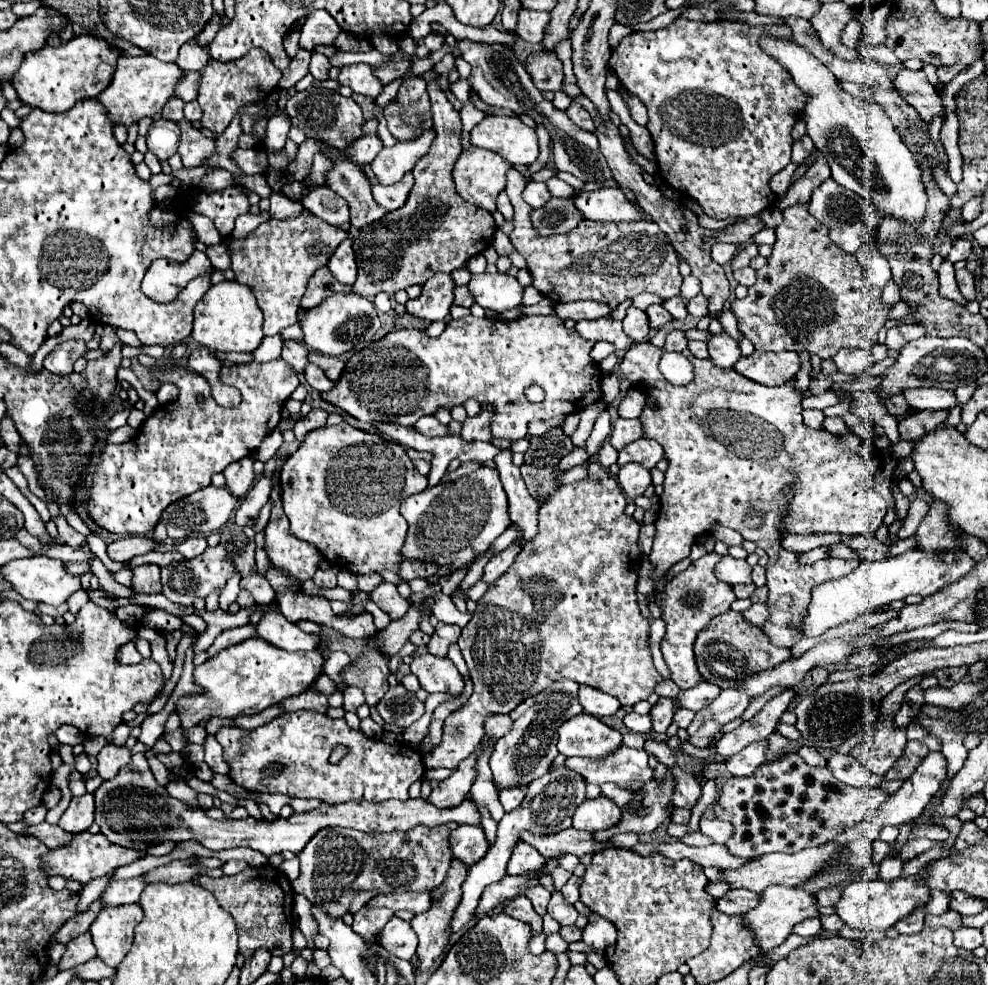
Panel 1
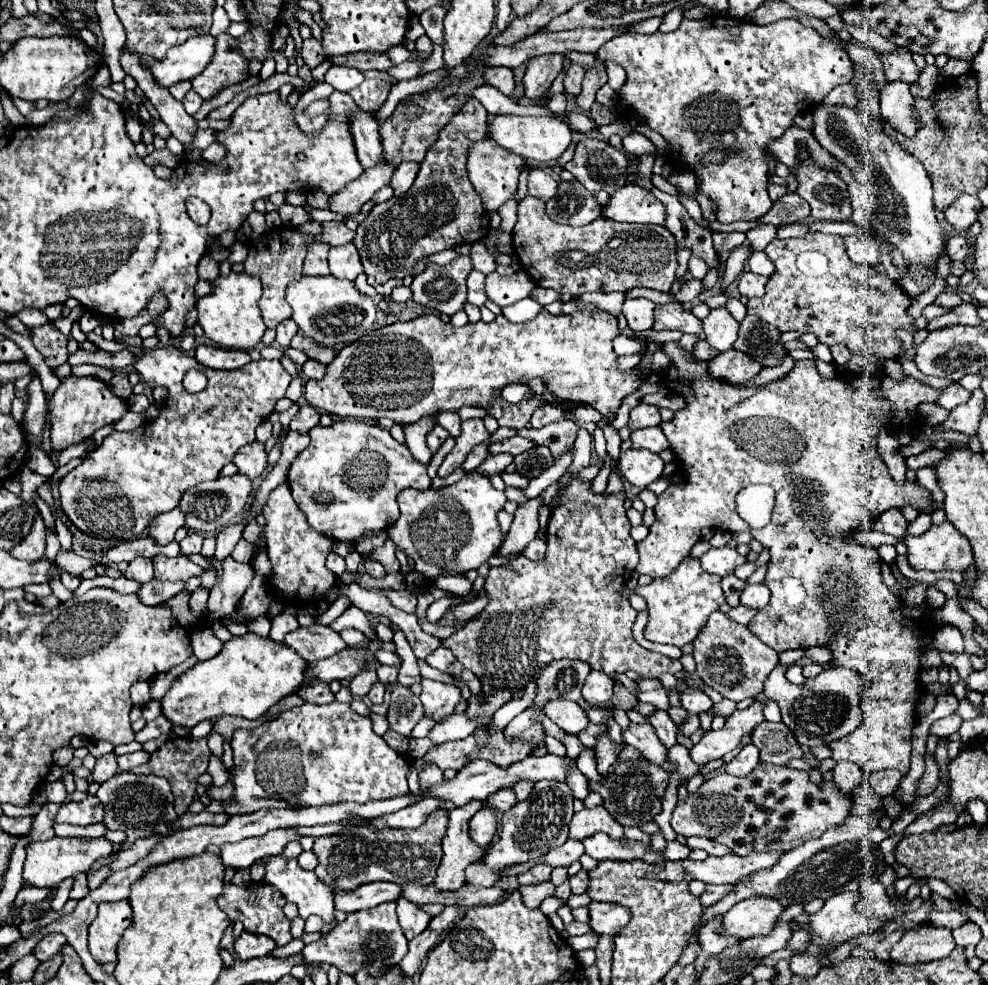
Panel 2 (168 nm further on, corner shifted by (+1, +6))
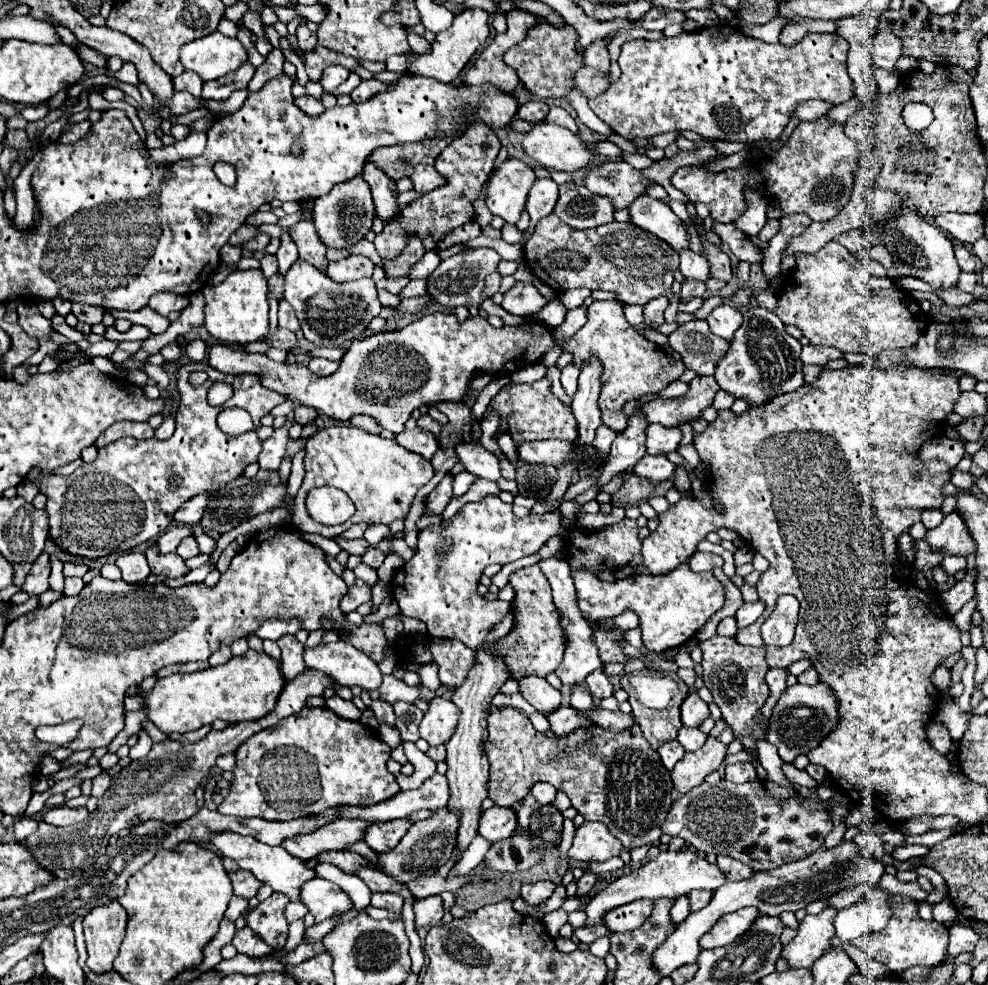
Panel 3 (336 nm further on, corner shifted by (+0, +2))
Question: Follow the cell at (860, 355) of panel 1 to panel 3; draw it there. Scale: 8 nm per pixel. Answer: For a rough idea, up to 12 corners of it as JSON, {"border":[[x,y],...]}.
{"border":[[804,346],[802,362],[826,366],[842,358],[840,350],[828,346]]}

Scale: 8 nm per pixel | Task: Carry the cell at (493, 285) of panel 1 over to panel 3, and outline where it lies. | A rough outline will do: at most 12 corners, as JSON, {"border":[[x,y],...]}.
{"border":[[516,282],[502,308],[534,316],[548,300],[532,282]]}

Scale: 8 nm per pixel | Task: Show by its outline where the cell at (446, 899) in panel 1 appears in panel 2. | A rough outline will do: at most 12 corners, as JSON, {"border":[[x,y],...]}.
{"border":[[483,802],[449,812],[443,858],[433,882],[459,890],[465,868],[485,854],[467,834]]}

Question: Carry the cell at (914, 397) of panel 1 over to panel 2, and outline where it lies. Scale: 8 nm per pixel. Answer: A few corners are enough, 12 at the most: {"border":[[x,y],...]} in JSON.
{"border":[[949,384],[941,390],[937,404],[945,410],[969,400],[959,384]]}

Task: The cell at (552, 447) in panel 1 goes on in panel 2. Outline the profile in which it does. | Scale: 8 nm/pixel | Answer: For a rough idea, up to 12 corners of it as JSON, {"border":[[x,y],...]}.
{"border":[[537,444],[515,458],[517,472],[539,476],[553,464],[547,446]]}

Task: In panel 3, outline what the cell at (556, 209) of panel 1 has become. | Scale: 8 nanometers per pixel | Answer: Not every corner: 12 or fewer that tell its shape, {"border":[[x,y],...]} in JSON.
{"border":[[574,182],[554,212],[576,230],[614,220],[610,198]]}

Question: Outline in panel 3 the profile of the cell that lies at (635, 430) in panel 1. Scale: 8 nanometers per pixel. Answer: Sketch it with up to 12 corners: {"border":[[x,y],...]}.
{"border":[[696,376],[684,396],[646,404],[648,422],[680,426],[702,416],[720,390]]}

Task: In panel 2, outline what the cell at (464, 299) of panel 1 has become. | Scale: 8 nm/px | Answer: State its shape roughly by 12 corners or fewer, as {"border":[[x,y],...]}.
{"border":[[473,270],[467,276],[467,302],[483,306],[485,274]]}

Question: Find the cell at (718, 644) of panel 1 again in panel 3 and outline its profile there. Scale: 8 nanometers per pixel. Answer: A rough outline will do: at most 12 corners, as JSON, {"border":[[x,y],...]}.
{"border":[[700,642],[704,686],[746,750],[766,740],[764,650]]}

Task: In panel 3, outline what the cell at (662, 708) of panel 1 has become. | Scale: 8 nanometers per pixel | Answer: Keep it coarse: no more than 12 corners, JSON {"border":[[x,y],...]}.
{"border":[[674,740],[658,748],[662,764],[672,770],[684,756],[684,748]]}

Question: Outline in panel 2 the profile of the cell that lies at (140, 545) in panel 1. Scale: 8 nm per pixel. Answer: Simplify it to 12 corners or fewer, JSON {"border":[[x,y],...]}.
{"border":[[179,508],[157,516],[147,536],[165,546],[183,526]]}

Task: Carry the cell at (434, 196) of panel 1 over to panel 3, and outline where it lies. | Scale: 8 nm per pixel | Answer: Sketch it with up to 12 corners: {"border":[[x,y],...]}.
{"border":[[482,124],[434,164],[446,184],[408,204],[374,240],[398,258],[410,232],[440,240],[474,220],[500,140]]}

